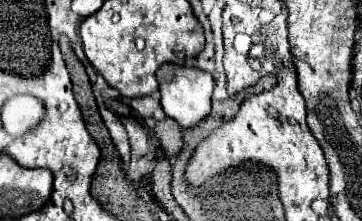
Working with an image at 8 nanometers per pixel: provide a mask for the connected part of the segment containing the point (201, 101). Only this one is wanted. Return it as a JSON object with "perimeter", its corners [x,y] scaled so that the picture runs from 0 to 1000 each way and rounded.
{"perimeter":[[[450,290],[434,317],[434,362],[445,416],[445,480],[456,516],[478,534],[500,579],[528,579],[550,561],[583,507],[583,425],[588,425],[594,362],[577,326],[561,326],[550,308],[522,308],[522,299]]]}

